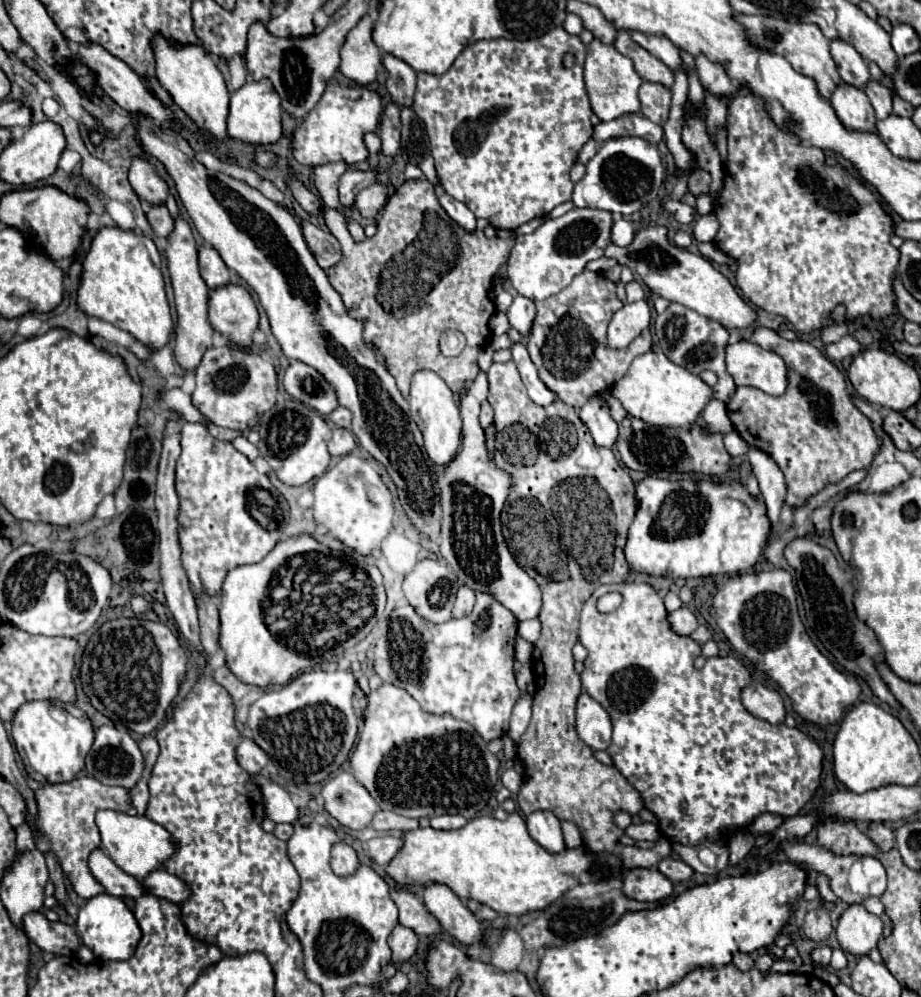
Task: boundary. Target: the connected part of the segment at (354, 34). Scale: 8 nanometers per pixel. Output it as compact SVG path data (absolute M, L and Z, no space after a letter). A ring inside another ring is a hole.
M366 15L346 37L346 43L340 51L340 71L344 77L358 85L370 85L376 79L376 73L382 65L382 55L372 41L374 21Z

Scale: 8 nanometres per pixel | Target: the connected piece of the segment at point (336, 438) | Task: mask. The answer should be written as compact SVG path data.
M342 427L334 429L332 439L330 439L330 443L328 443L328 451L330 451L330 455L340 455L340 457L342 457L342 455L352 453L354 449L356 449L356 441L354 441L352 431L342 429Z

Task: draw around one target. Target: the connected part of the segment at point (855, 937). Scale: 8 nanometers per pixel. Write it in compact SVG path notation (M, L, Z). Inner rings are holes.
M850 905L840 917L836 933L838 943L846 953L862 957L868 955L882 937L882 921L862 905Z

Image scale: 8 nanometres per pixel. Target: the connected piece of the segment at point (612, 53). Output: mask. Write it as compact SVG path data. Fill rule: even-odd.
M594 39L588 45L588 55L584 63L584 83L586 93L590 97L592 111L598 115L600 121L612 121L626 113L638 113L640 101L638 101L638 87L642 85L642 79L634 71L634 65L628 57L620 55L614 45L604 45L602 41Z

